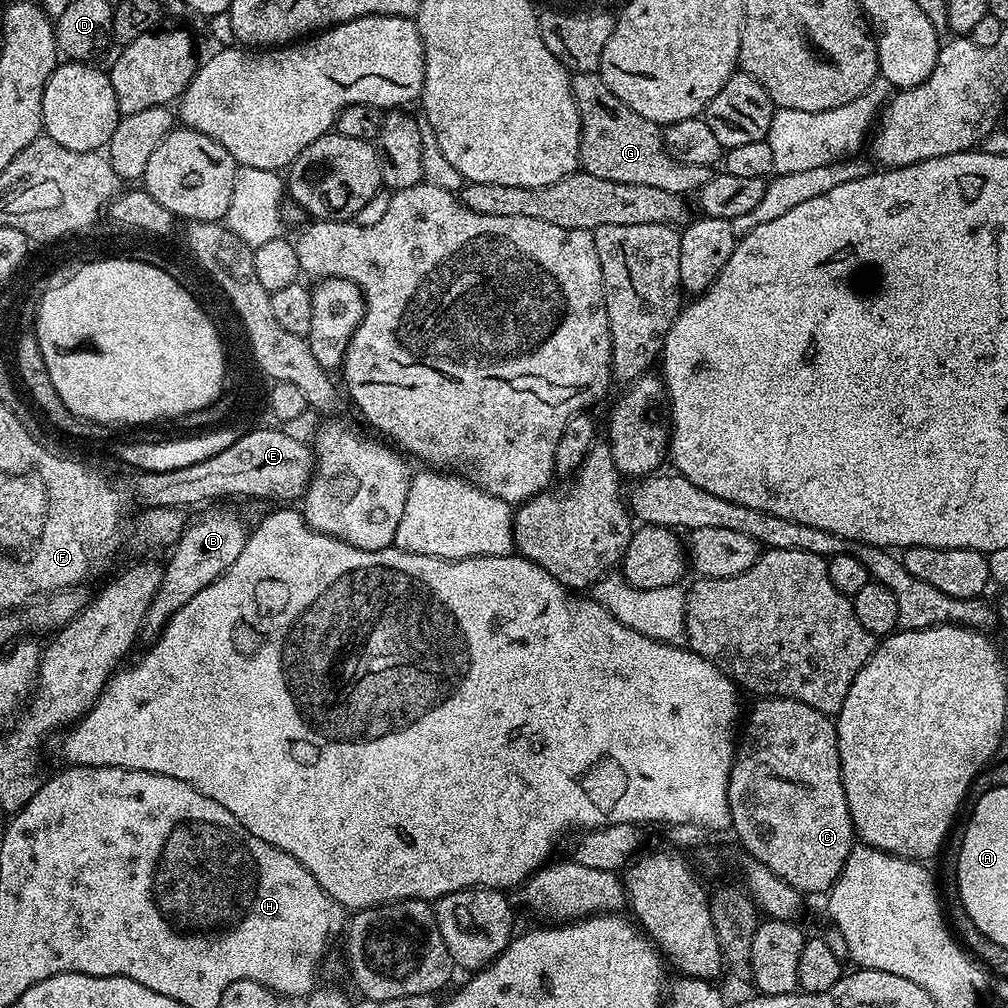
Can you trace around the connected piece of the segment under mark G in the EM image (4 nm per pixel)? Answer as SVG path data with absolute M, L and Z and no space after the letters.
M577 72L571 77L572 81L572 97L576 103L576 109L580 115L580 168L583 171L594 174L594 178L606 178L606 182L626 182L630 186L654 186L658 183L656 177L656 144L658 148L658 132L650 121L642 118L642 114L638 114L634 110L630 110L630 106L626 106L626 102L619 100L610 90L610 86L606 86L606 82L601 78L599 72Z

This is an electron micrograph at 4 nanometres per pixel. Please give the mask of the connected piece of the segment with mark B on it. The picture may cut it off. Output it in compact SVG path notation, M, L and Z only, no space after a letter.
M220 506L209 507L204 510L209 512L202 513L193 524L191 521L171 549L172 557L166 560L160 589L150 602L150 610L144 619L145 633L159 633L179 608L186 606L186 602L190 602L190 598L194 598L198 590L210 586L210 582L214 582L225 570L234 566L234 558L242 554L242 546L246 546L249 533L249 529L244 528L243 518L228 508L216 507Z

